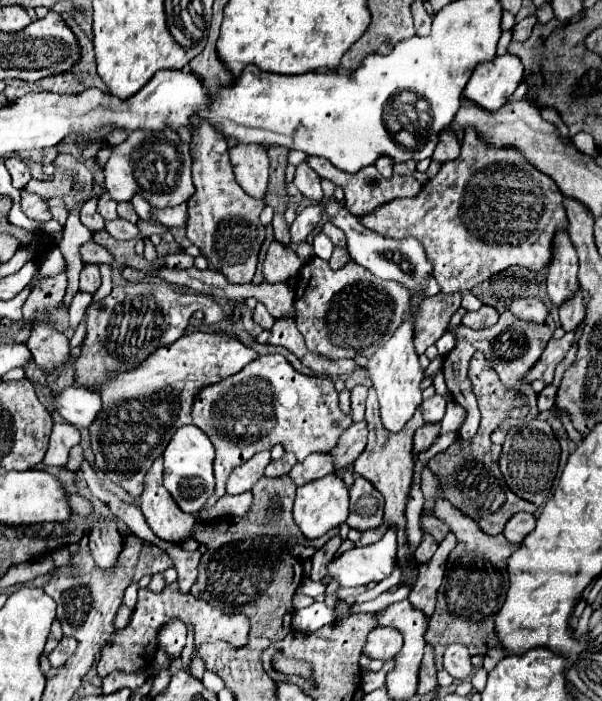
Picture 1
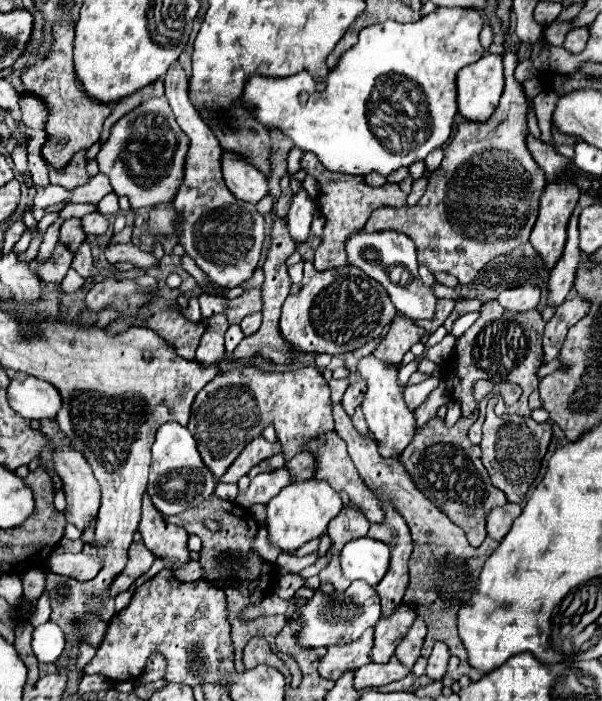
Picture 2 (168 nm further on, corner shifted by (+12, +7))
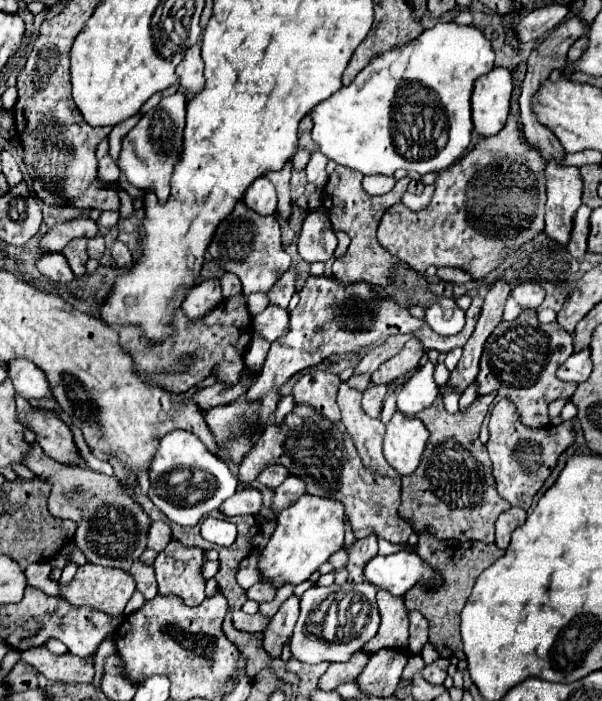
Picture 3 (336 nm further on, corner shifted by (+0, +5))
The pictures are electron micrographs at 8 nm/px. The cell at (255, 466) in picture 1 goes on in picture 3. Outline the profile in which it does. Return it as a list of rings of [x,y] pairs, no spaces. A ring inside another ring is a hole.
[[[310,404],[294,406],[280,424],[270,422],[252,450],[244,456],[240,464],[240,480],[254,480],[266,466],[272,464],[282,464],[290,474],[302,478],[306,482],[306,494],[342,502],[352,530],[370,526],[388,542],[408,542],[412,528],[396,516],[400,506],[400,480],[368,470],[342,422],[332,422],[320,416]],[[304,420],[314,420],[314,426],[306,426]]]

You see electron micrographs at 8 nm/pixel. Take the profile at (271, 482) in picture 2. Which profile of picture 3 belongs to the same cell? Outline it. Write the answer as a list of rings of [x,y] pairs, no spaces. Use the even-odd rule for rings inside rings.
[[[242,488],[234,496],[230,496],[228,500],[224,500],[224,504],[220,504],[218,510],[226,518],[232,518],[232,516],[242,516],[242,514],[258,514],[260,506],[262,506],[260,492],[258,490]]]

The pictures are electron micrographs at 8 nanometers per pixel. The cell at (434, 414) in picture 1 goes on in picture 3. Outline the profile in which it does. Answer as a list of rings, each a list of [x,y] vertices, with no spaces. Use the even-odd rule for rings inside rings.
[[[428,362],[408,382],[404,382],[402,390],[396,394],[396,408],[400,408],[400,412],[416,414],[422,408],[428,408],[428,404],[440,396],[432,372],[434,366]]]

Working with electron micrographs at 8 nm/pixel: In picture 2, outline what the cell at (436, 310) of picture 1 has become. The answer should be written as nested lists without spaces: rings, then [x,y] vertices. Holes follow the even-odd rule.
[[[398,314],[392,320],[390,330],[386,332],[382,342],[374,350],[374,354],[376,354],[376,358],[384,358],[386,362],[400,362],[402,356],[410,350],[410,346],[420,342],[424,332],[426,330],[416,326],[412,318],[406,318],[402,314]]]

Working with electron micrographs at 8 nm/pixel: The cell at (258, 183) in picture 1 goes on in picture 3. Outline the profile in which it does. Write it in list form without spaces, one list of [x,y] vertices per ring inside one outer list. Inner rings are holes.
[[[260,178],[256,180],[244,196],[244,202],[248,204],[248,208],[252,208],[254,212],[258,212],[260,216],[270,216],[276,214],[276,188],[268,178]]]

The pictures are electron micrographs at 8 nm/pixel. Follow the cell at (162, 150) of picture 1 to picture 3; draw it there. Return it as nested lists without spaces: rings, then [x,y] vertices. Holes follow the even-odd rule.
[[[176,92],[174,96],[162,98],[156,108],[146,112],[142,120],[126,134],[122,142],[122,152],[118,166],[126,174],[128,182],[140,190],[148,190],[150,186],[156,188],[156,196],[160,202],[168,200],[170,192],[170,176],[172,168],[180,156],[182,148],[182,132],[184,132],[184,118],[186,118],[186,96]]]

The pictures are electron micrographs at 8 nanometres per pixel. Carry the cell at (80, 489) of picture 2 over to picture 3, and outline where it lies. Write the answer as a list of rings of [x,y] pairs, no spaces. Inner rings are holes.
[[[34,410],[28,414],[22,412],[18,414],[18,422],[36,434],[36,442],[56,462],[84,466],[84,460],[76,452],[70,428],[56,414],[50,414],[46,410]]]

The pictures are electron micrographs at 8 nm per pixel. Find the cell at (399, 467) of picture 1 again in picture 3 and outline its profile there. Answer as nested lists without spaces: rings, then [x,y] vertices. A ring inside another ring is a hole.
[[[378,590],[376,604],[378,604],[378,612],[382,618],[380,630],[368,644],[364,644],[362,652],[374,654],[382,648],[406,652],[408,650],[408,616],[406,616],[404,600],[394,598],[392,594],[384,590]]]

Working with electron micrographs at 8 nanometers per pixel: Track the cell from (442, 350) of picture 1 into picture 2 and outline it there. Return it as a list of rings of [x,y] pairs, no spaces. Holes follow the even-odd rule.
[[[481,308],[476,312],[465,314],[464,316],[457,319],[452,327],[451,334],[456,338],[462,336],[462,334],[464,334],[464,332],[467,331],[470,326],[472,326],[472,324],[478,319],[480,312]]]

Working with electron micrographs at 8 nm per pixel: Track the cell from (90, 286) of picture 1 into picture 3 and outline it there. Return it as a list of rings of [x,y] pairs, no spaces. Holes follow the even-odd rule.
[[[98,234],[98,236],[94,236],[94,238],[88,240],[88,256],[100,260],[102,254],[104,254],[104,236]]]

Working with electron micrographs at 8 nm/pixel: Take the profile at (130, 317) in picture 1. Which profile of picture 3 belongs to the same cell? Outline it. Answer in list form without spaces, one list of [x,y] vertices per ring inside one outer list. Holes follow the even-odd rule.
[[[290,266],[290,270],[284,272],[284,276],[278,280],[276,288],[272,288],[272,292],[268,294],[270,302],[280,306],[280,308],[288,308],[288,302],[292,298],[292,294],[296,292],[296,282],[298,282],[298,268],[296,266]]]

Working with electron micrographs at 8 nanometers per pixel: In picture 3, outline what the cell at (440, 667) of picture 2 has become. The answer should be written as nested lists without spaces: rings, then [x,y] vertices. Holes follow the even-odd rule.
[[[438,658],[434,664],[428,664],[422,670],[422,678],[430,684],[442,684],[446,678],[446,668],[448,668],[450,660],[448,658]]]

